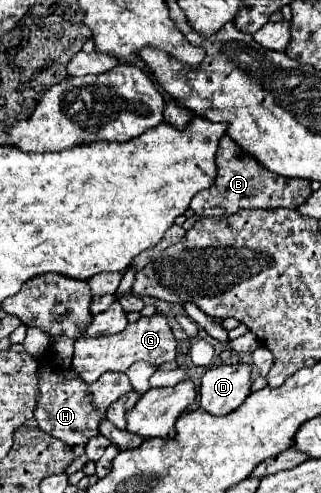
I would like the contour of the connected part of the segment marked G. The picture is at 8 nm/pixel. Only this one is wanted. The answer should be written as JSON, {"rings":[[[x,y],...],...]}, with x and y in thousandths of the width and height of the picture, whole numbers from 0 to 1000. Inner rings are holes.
{"rings":[[[486,635],[474,643],[436,643],[430,655],[405,655],[380,675],[324,684],[249,684],[231,692],[231,720],[218,736],[212,765],[249,765],[268,777],[293,777],[330,753],[393,753],[424,732],[455,732],[467,740],[505,740],[548,728],[548,688],[511,639]]]}

